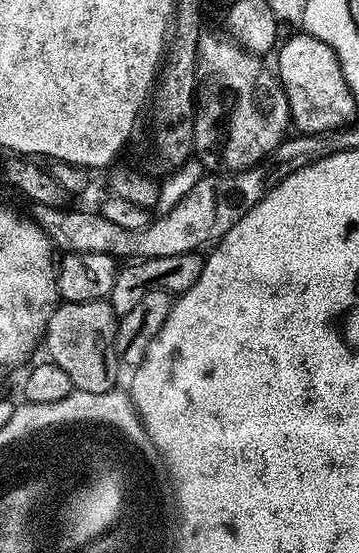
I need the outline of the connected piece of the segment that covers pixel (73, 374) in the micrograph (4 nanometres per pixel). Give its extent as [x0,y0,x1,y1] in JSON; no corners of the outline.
[45,300,119,393]

